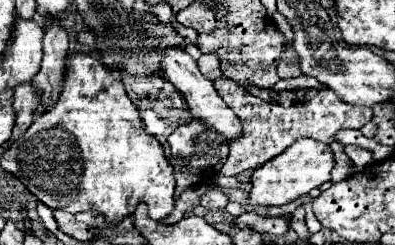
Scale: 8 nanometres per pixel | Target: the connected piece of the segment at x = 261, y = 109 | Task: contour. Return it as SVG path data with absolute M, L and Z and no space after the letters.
M229 78L219 80L219 96L239 116L239 120L243 124L241 136L229 142L229 158L225 160L225 164L221 168L221 174L225 174L225 176L237 176L245 170L259 168L267 160L279 156L287 146L291 146L299 138L309 136L309 138L319 140L323 144L331 144L335 136L321 136L317 132L333 132L333 130L337 130L337 126L339 126L339 130L343 130L343 128L359 130L363 124L367 124L371 120L371 108L351 106L343 100L339 100L339 110L337 112L333 112L333 110L329 112L329 108L327 108L329 98L315 98L315 102L313 100L295 102L289 108L285 108L281 104L265 102L265 100L253 96L251 92L245 92L239 84L235 84Z

